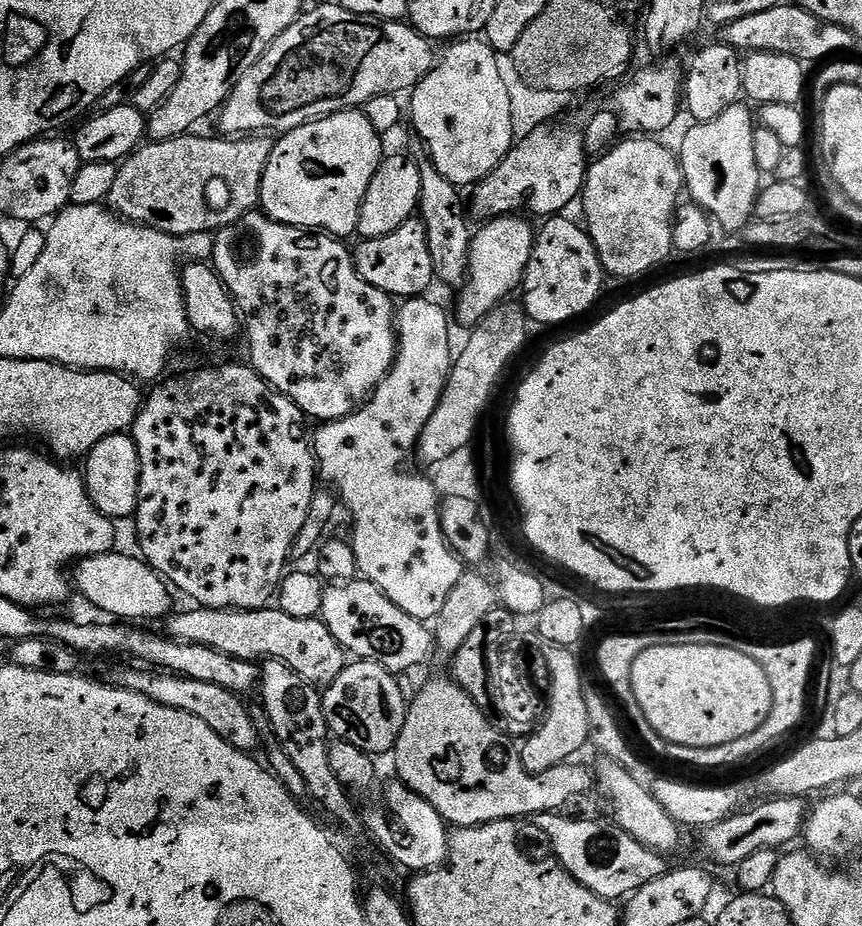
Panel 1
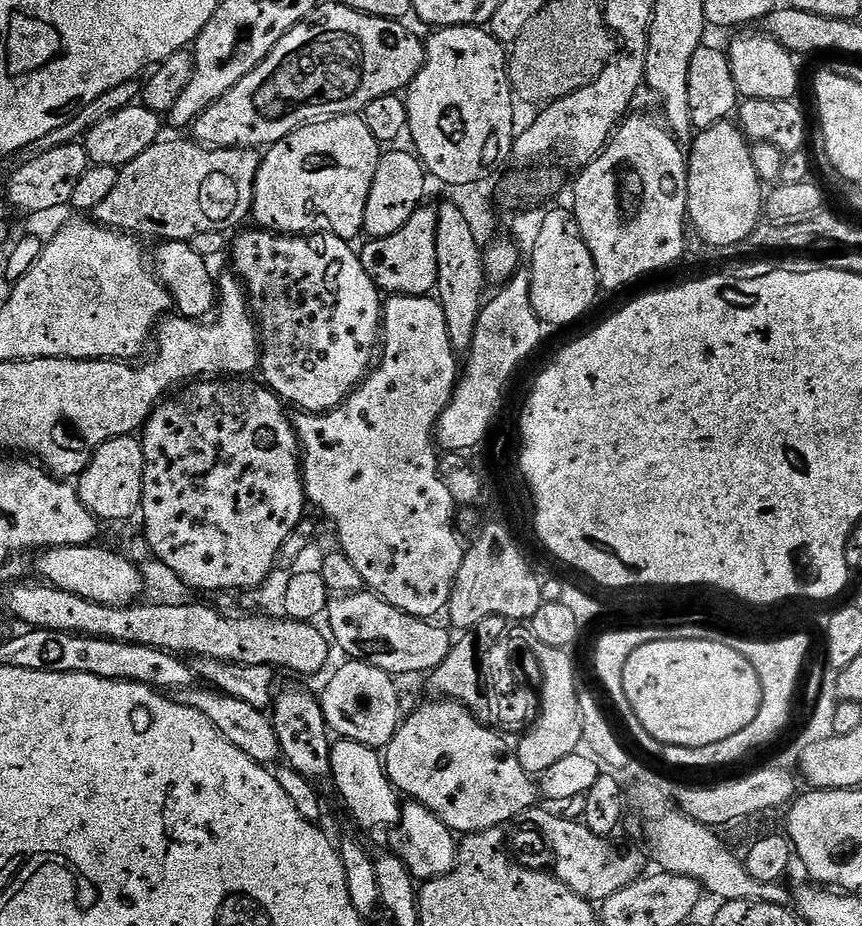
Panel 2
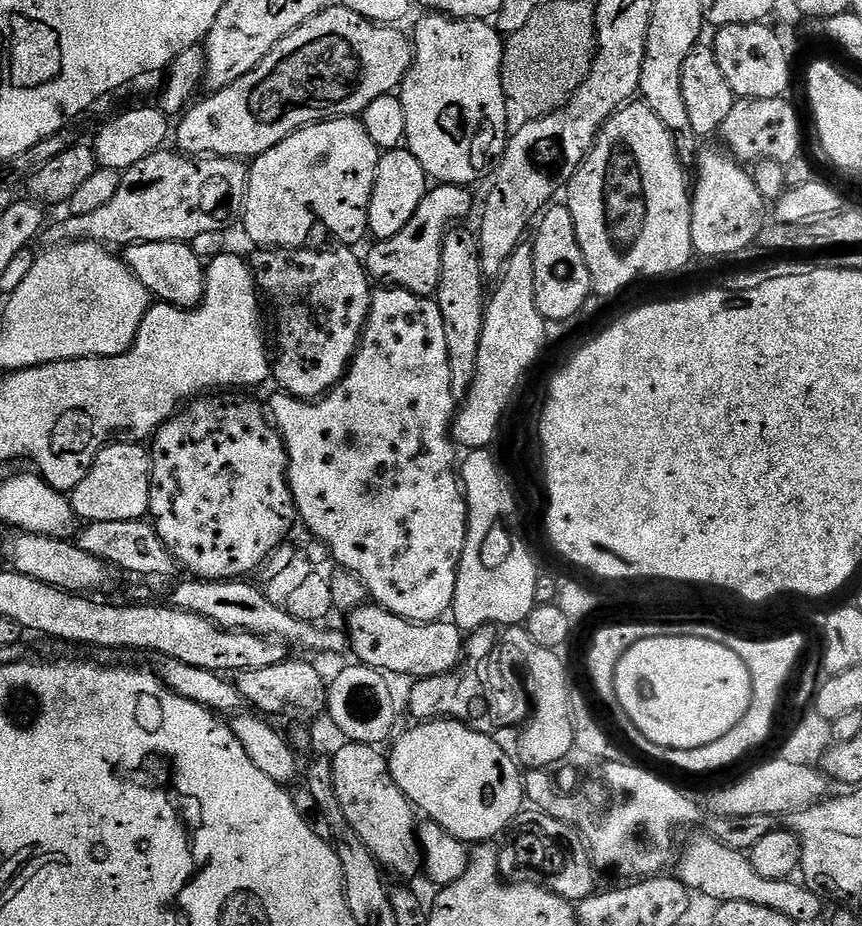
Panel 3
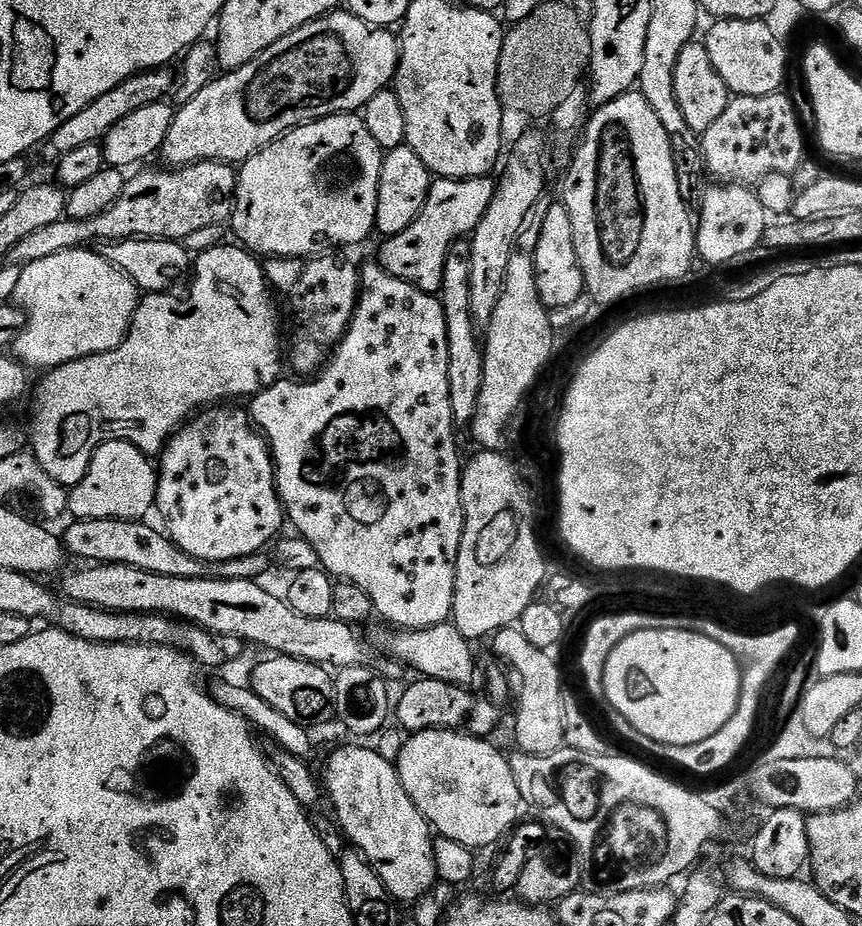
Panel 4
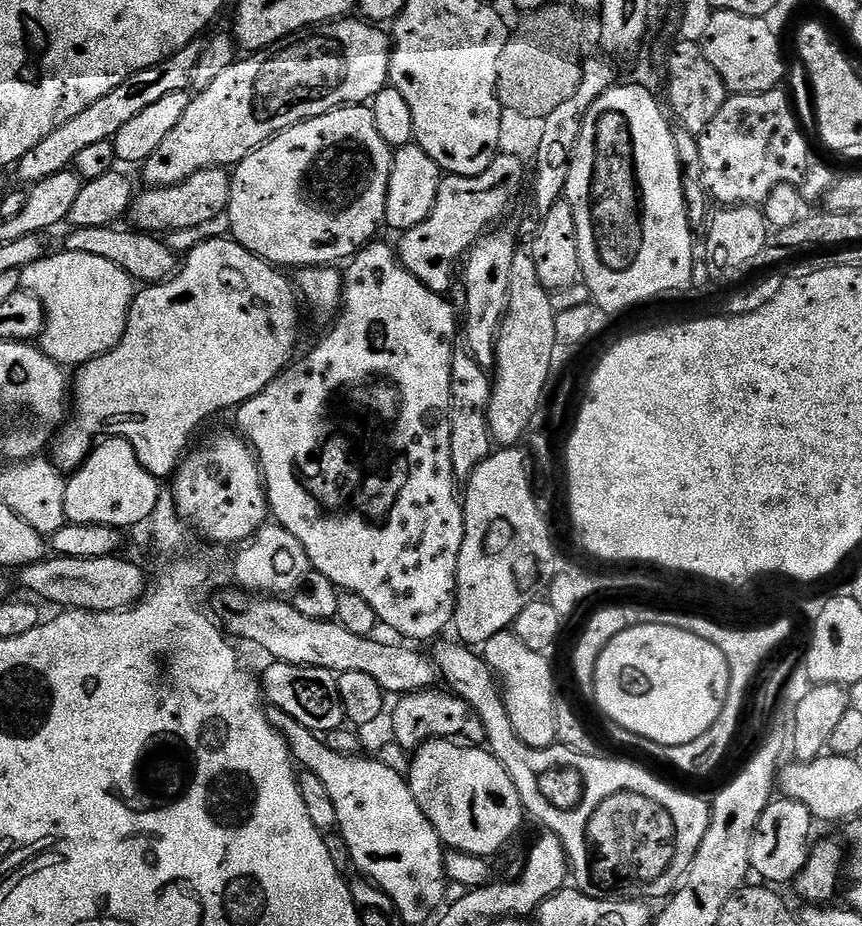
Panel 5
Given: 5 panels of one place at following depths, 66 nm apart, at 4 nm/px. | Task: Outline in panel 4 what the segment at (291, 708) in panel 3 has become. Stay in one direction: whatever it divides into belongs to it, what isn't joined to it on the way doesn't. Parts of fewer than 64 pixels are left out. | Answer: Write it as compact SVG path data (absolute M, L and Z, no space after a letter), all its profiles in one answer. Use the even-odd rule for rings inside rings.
M279 654L267 657L252 672L250 687L262 702L270 702L274 710L286 714L295 724L313 726L324 724L327 720L335 721L336 714L336 682L333 673L325 665L311 664L298 658L290 658Z

